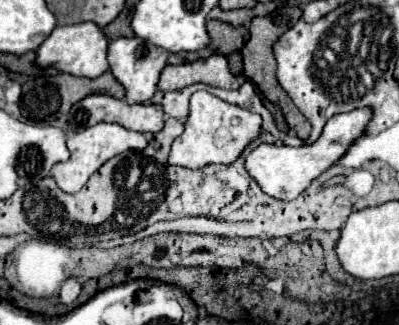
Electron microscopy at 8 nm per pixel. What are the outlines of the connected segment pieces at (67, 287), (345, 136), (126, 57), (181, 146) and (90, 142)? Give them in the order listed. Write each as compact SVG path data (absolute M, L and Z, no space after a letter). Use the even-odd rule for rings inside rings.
M69 278L69 280L66 280L65 284L63 284L63 288L61 288L61 298L59 298L59 300L61 300L63 304L70 304L77 299L81 289L82 286L76 278Z
M369 108L357 110L357 112L345 112L333 116L325 128L323 134L315 144L303 144L299 148L291 146L277 146L277 144L259 144L245 156L245 170L249 176L259 184L259 188L277 200L293 200L297 198L319 174L323 174L327 168L331 168L345 152L347 148L365 132L365 124L369 122Z
M117 38L109 44L109 64L113 76L125 86L125 102L127 104L143 104L153 98L159 82L159 74L165 68L169 58L169 52L163 48L157 48L155 44L149 44L147 40L141 38Z
M201 90L195 92L189 100L189 116L185 122L185 130L171 146L169 164L183 168L203 168L205 164L231 164L259 134L261 116Z
M101 122L101 124L95 124L91 128L77 130L73 136L67 138L67 148L71 152L71 158L67 162L55 164L53 170L51 170L51 176L55 178L57 186L63 192L77 192L77 190L81 190L85 186L89 176L95 170L99 170L107 160L111 160L113 156L117 156L117 154L121 154L125 150L145 150L147 144L149 142L147 142L145 134L141 134L141 132L133 132L133 130L121 128L119 124Z

